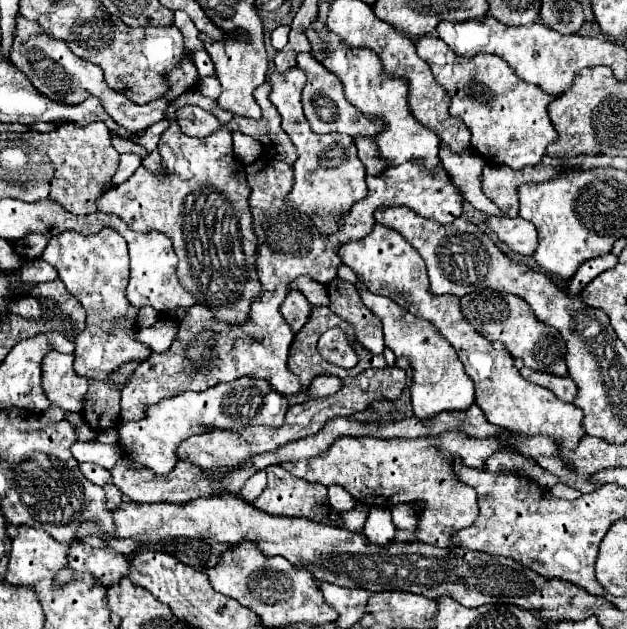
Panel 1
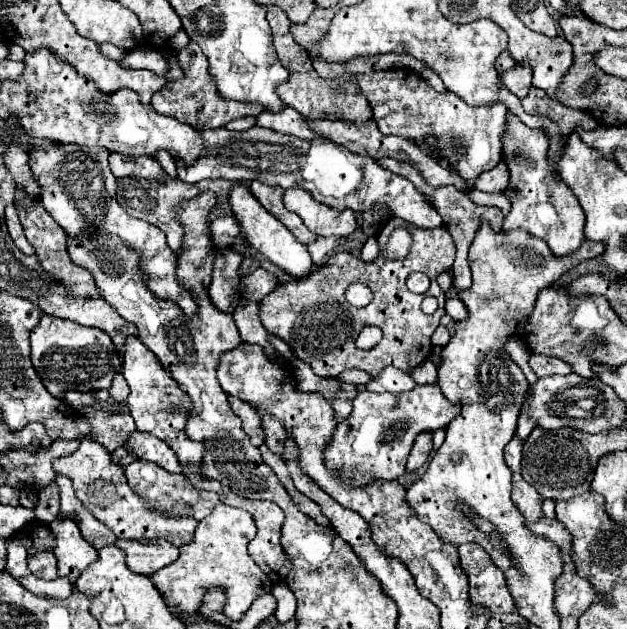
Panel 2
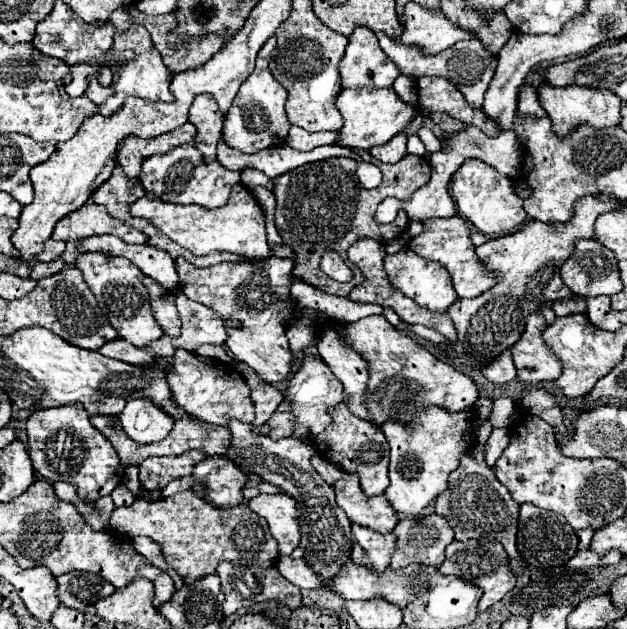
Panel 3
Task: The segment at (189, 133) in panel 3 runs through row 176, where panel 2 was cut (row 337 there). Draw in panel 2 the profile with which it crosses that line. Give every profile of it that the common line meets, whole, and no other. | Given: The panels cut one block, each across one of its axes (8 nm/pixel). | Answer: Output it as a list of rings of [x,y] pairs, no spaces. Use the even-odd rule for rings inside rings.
[[[130,336],[130,340],[126,340],[124,346],[124,364],[122,364],[122,374],[130,386],[130,396],[126,400],[128,412],[136,422],[136,428],[140,432],[148,432],[152,436],[156,436],[158,440],[164,440],[178,456],[184,474],[188,476],[190,482],[194,482],[194,486],[198,488],[206,488],[206,490],[214,490],[216,494],[220,494],[222,498],[226,496],[220,488],[220,484],[216,480],[206,480],[198,474],[198,464],[202,460],[202,444],[192,442],[186,432],[184,426],[190,418],[190,398],[186,396],[184,390],[180,390],[178,382],[170,376],[170,372],[166,372],[166,368],[158,362],[158,358],[134,336]]]

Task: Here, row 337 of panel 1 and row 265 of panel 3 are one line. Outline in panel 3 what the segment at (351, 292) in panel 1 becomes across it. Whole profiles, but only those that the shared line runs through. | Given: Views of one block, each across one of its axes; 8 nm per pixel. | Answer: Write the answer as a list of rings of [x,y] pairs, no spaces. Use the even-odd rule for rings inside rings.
[[[358,238],[358,240],[348,248],[348,260],[350,260],[352,264],[356,264],[356,266],[362,270],[364,282],[362,282],[360,286],[356,286],[354,290],[350,290],[350,294],[348,294],[346,298],[352,300],[352,302],[380,304],[380,306],[384,306],[384,308],[392,308],[392,310],[400,316],[402,322],[406,322],[406,324],[424,324],[424,326],[434,328],[436,332],[444,334],[446,338],[454,340],[454,338],[456,338],[456,330],[452,328],[452,322],[450,322],[450,318],[446,316],[446,312],[432,312],[432,310],[426,310],[426,308],[414,304],[414,300],[406,298],[402,292],[398,292],[398,290],[394,290],[394,288],[390,286],[390,280],[388,280],[388,276],[386,276],[386,272],[384,272],[384,266],[382,266],[384,256],[386,256],[386,250],[384,250],[382,242],[372,240],[372,238]]]

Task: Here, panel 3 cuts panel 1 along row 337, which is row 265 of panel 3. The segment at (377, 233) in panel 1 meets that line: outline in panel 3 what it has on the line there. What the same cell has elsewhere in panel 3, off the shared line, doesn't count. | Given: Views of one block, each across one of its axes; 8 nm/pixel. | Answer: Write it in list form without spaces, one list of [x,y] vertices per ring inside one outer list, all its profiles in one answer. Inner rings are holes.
[[[458,216],[434,218],[434,220],[426,220],[424,224],[426,224],[426,228],[424,228],[422,236],[414,236],[410,240],[408,248],[422,258],[440,262],[448,270],[458,298],[476,298],[482,292],[486,292],[490,286],[494,286],[494,282],[496,282],[494,276],[484,272],[482,262],[474,254],[474,244],[470,242],[470,228],[462,218],[458,218]]]

